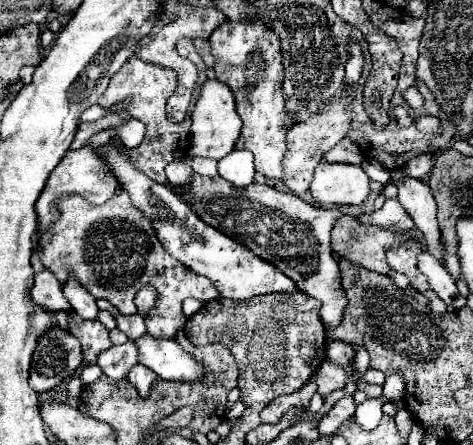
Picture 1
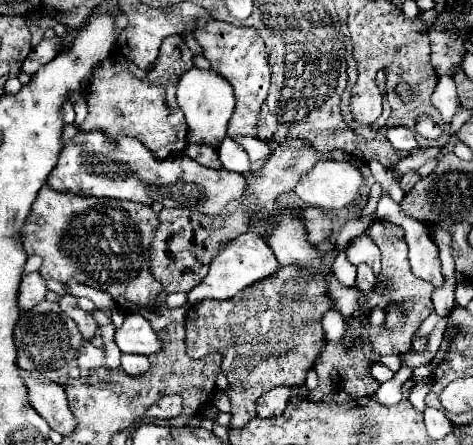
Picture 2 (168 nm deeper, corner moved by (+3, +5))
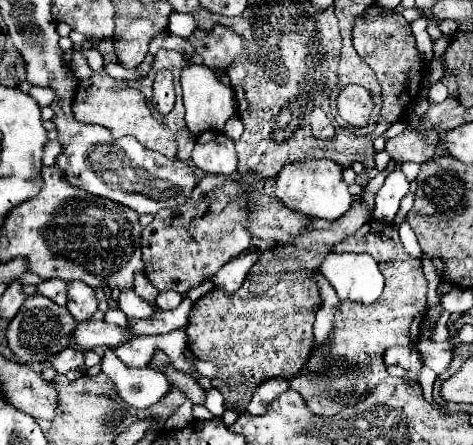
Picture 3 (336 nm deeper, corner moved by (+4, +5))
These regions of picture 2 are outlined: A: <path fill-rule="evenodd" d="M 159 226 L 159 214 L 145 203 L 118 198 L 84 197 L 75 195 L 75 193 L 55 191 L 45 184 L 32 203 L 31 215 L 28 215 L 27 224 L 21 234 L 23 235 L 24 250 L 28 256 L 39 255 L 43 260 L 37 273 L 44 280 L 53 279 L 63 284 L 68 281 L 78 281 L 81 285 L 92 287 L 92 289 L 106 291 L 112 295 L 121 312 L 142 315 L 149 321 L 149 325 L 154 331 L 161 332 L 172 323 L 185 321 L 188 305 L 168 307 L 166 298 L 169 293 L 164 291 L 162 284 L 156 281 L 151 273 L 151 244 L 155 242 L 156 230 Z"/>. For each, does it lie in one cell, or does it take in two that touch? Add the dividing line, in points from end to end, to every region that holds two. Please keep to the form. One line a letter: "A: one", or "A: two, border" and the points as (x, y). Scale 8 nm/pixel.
A: one

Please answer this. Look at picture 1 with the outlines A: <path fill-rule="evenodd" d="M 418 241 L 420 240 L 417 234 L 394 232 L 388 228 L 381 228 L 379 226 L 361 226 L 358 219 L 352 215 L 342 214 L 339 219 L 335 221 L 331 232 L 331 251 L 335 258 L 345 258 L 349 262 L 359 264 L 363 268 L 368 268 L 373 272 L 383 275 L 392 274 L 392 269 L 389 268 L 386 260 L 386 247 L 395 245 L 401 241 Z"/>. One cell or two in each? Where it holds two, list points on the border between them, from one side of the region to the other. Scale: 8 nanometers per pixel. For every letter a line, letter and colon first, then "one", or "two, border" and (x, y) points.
A: one

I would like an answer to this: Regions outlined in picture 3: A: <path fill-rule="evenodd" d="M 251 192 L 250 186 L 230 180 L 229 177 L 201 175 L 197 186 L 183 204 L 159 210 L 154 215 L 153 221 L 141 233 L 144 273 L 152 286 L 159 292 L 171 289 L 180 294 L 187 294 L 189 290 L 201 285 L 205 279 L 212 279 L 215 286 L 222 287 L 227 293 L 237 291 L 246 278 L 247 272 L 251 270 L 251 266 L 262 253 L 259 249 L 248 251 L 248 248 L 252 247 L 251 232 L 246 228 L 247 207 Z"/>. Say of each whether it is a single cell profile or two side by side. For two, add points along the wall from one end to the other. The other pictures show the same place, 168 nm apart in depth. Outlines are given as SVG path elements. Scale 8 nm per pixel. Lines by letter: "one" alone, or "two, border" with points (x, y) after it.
A: two, border (248, 251), (231, 258), (212, 278)

